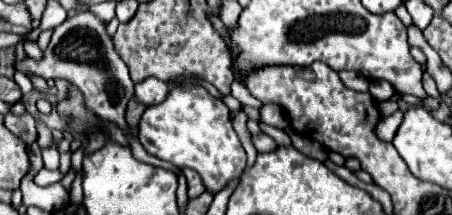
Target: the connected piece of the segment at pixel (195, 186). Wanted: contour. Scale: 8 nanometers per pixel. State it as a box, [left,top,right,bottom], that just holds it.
[182,169,206,199]

